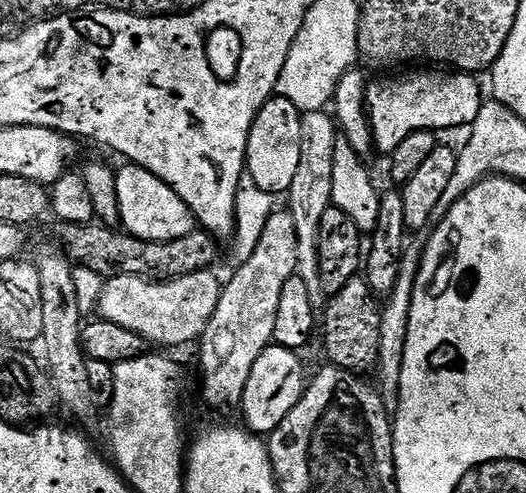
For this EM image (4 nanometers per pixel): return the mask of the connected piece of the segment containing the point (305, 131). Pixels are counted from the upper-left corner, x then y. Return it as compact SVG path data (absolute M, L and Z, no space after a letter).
M327 111L305 112L302 115L302 158L298 158L298 170L294 182L286 193L286 209L293 216L298 238L298 260L295 275L306 282L310 290L310 302L323 309L326 303L324 287L320 281L320 259L318 258L318 230L322 226L322 214L333 207L332 183L334 182L334 146L338 139L338 124Z

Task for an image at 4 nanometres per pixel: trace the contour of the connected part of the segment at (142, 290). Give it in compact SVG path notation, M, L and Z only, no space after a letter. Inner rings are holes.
M205 270L186 274L182 278L173 280L145 280L142 276L113 276L101 290L99 315L154 344L155 342L158 344L188 344L191 340L199 341L215 312L215 307L218 306L221 294L222 280L219 280L214 273L215 271Z

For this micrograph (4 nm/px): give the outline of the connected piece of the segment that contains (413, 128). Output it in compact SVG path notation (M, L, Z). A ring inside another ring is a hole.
M412 70L409 76L396 74L393 80L374 79L367 85L367 118L372 128L372 143L377 153L390 154L406 138L415 132L441 130L440 128L460 128L471 126L478 118L482 103L480 84L475 75L455 70Z

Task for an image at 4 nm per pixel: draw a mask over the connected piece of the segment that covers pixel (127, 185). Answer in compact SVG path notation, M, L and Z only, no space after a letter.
M131 162L116 172L121 225L140 240L173 240L193 231L192 211L166 182Z

